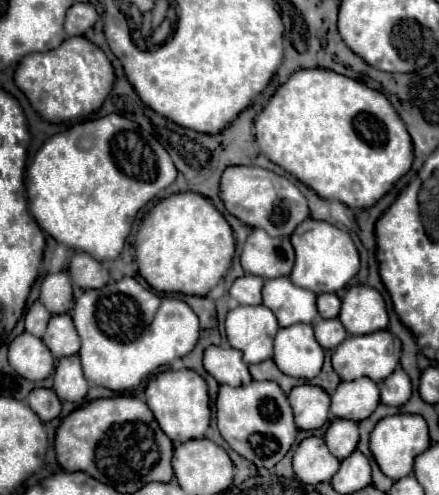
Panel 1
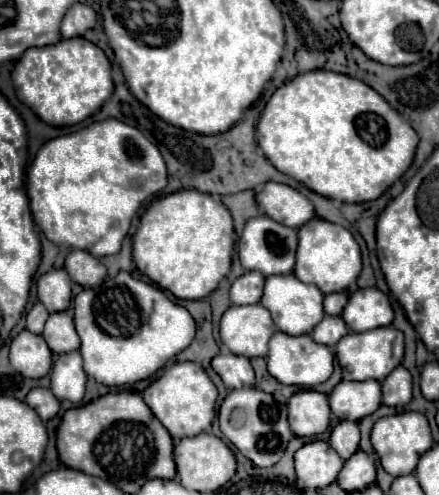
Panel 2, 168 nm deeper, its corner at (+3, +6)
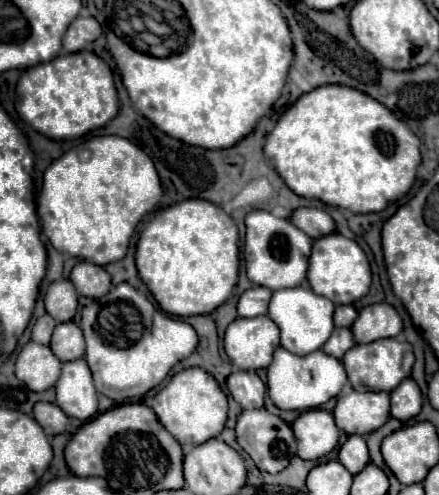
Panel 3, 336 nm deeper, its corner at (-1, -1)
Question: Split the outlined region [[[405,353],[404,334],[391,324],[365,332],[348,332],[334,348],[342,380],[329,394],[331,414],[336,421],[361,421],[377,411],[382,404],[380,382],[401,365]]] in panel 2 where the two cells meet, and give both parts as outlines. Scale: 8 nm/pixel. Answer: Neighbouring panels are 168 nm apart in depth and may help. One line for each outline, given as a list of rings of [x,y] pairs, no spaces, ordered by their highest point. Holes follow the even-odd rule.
[[[391,324],[365,332],[348,332],[334,348],[335,358],[340,366],[342,380],[382,382],[393,369],[401,365],[405,353],[404,334]]]
[[[340,380],[329,394],[331,414],[336,421],[361,421],[377,411],[381,404],[381,386],[375,380]]]

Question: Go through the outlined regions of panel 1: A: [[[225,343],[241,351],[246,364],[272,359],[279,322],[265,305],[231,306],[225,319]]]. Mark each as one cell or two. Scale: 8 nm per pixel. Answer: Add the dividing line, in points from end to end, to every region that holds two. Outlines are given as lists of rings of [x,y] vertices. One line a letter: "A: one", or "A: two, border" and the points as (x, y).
A: one

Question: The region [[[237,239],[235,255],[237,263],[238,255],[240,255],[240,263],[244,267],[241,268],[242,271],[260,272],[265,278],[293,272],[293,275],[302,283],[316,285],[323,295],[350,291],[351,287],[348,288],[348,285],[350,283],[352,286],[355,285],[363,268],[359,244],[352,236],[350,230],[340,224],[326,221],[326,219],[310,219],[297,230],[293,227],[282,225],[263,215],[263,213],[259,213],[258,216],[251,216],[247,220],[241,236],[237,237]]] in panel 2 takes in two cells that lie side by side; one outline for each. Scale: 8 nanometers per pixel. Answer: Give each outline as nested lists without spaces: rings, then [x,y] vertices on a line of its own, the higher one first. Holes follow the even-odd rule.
[[[259,213],[247,220],[241,236],[237,239],[235,255],[237,263],[240,255],[240,263],[244,267],[241,268],[242,271],[260,272],[265,278],[293,272],[298,244],[297,229],[282,225]]]
[[[313,218],[299,227],[297,236],[293,275],[302,283],[316,285],[323,295],[350,291],[348,285],[355,285],[363,268],[359,244],[350,230],[326,219]]]

